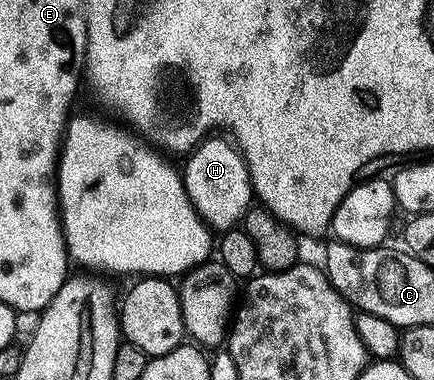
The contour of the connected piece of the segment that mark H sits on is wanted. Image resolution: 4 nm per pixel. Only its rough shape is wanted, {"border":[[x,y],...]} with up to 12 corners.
{"border":[[220,135],[182,169],[200,219],[233,230],[251,208],[248,166]]}

